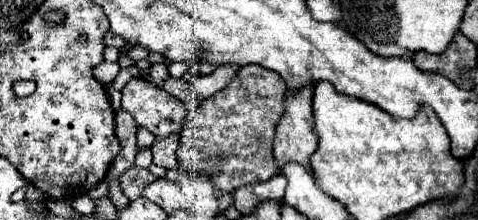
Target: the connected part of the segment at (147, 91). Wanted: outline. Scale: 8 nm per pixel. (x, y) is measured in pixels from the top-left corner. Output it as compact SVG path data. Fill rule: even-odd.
M139 77L125 85L121 109L129 111L135 121L155 133L155 137L181 133L189 121L189 111L181 101Z

